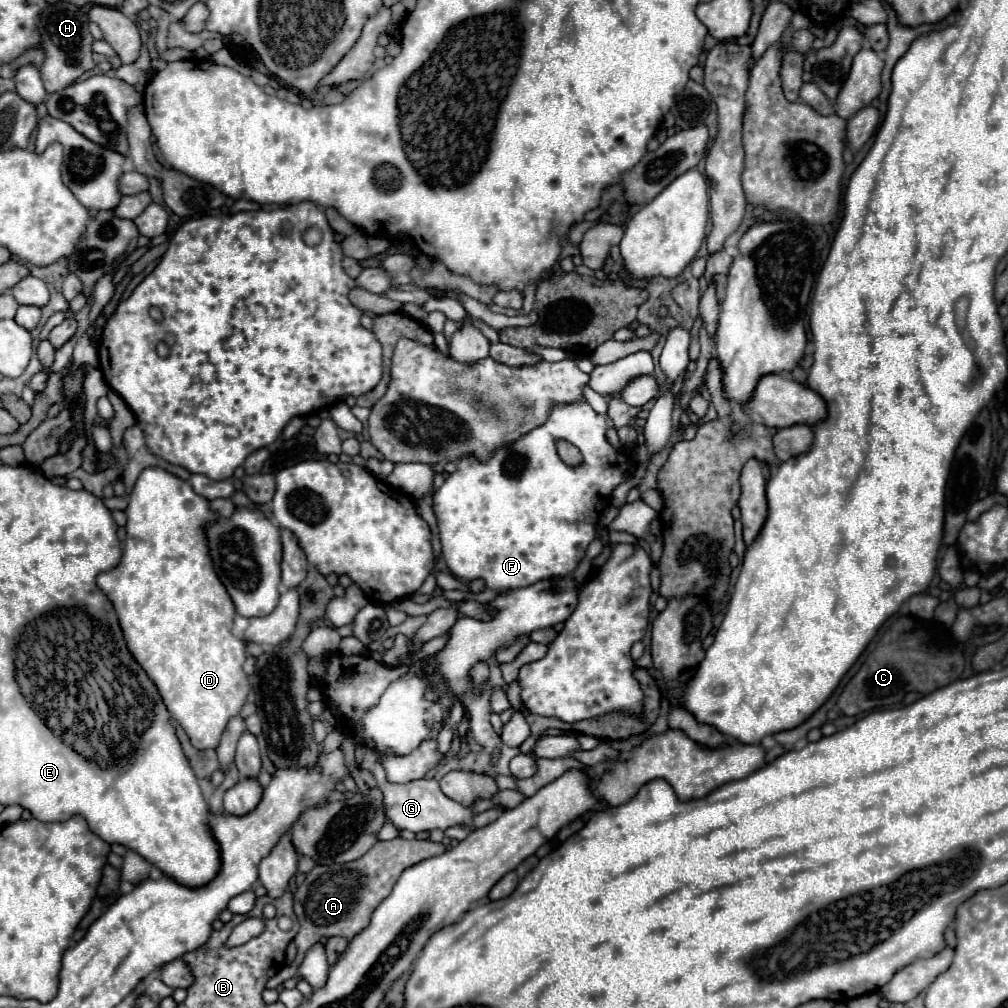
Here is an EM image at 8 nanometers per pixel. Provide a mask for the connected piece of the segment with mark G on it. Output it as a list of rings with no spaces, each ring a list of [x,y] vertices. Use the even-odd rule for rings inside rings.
[[[358,747],[356,749],[356,757],[362,759],[362,765],[372,771],[372,775],[376,777],[378,781],[378,787],[382,789],[384,793],[384,811],[386,811],[386,821],[392,823],[396,829],[408,829],[412,833],[420,833],[420,831],[432,831],[432,829],[448,829],[448,827],[454,827],[454,825],[472,825],[472,827],[484,827],[486,823],[492,823],[496,820],[496,817],[500,815],[498,809],[490,809],[490,811],[484,811],[480,815],[472,815],[472,811],[452,799],[448,799],[440,787],[438,787],[438,781],[436,779],[418,779],[418,781],[410,781],[410,783],[390,783],[386,779],[386,773],[384,773],[384,767],[376,761],[376,757],[366,751],[364,747]]]

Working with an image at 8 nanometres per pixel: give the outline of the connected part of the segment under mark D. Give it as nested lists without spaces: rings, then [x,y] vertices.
[[[148,467],[140,473],[126,507],[128,539],[124,543],[122,561],[116,569],[100,573],[96,583],[116,607],[120,627],[134,659],[148,671],[156,683],[170,715],[182,725],[196,749],[218,747],[220,735],[232,715],[238,715],[250,691],[248,677],[242,669],[246,659],[246,643],[232,635],[234,603],[220,583],[206,537],[206,525],[218,519],[210,509],[210,501],[196,495],[188,481],[160,469]]]

